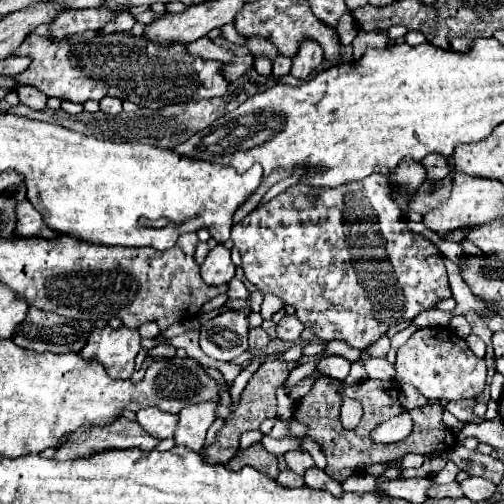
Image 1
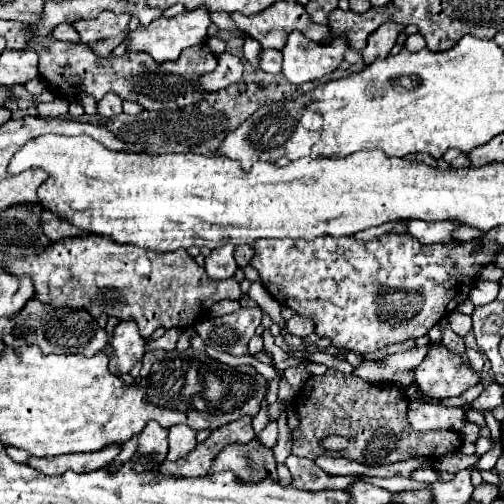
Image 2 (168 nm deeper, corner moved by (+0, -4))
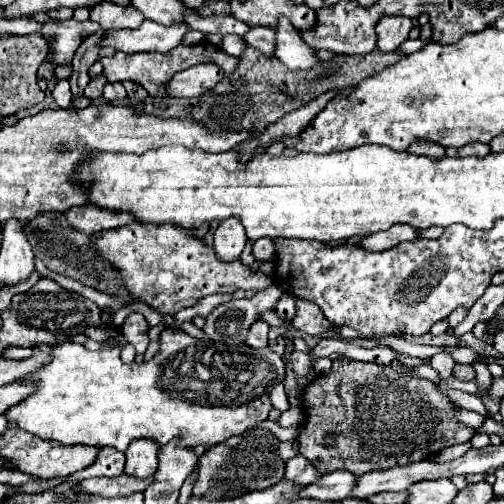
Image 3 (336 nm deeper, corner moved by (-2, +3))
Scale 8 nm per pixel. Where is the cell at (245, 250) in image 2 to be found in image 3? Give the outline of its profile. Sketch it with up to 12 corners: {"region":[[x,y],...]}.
{"region":[[263,237],[254,242],[256,260],[274,256],[273,240]]}

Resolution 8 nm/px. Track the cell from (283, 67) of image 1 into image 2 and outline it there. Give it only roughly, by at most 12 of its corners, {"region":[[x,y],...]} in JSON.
{"region":[[261,49],[259,67],[281,73],[281,53]]}

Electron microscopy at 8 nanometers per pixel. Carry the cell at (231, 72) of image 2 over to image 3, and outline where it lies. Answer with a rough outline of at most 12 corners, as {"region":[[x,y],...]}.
{"region":[[197,64],[169,81],[169,96],[193,98],[225,76],[215,64]]}

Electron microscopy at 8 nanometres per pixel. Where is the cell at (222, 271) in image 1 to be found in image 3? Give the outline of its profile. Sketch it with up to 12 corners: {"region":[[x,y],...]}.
{"region":[[219,224],[213,250],[221,262],[237,260],[247,244],[243,224]]}

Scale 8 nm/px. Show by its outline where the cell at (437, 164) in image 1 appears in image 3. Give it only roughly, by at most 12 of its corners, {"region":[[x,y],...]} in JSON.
{"region":[[481,142],[459,148],[459,156],[487,156],[491,150]]}

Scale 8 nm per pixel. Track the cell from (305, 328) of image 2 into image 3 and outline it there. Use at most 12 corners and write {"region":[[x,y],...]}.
{"region":[[297,302],[293,326],[309,336],[323,332],[325,316],[317,304]]}

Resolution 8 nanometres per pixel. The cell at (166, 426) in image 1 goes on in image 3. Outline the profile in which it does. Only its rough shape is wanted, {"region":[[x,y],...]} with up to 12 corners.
{"region":[[133,440],[125,452],[125,474],[155,474],[161,446]]}

